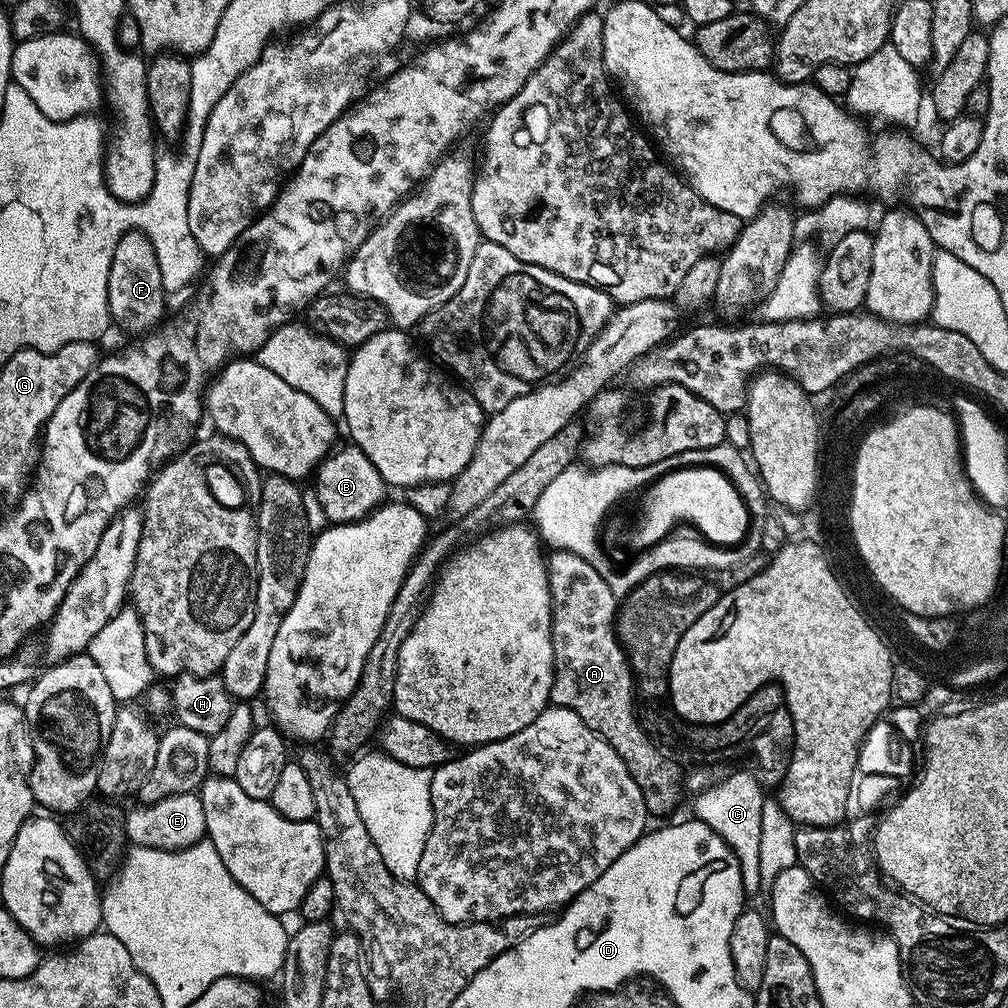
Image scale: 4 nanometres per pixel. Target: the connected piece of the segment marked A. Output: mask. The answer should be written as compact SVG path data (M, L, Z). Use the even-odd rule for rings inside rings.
M559 550L547 553L548 585L552 595L552 650L554 654L554 678L552 679L551 703L558 708L574 710L590 730L594 730L607 744L614 746L618 758L626 764L626 770L638 782L642 790L642 798L646 802L649 813L653 817L664 816L676 808L682 792L682 772L680 768L667 756L660 752L656 744L651 744L649 733L645 732L637 720L637 709L632 708L632 694L634 695L634 677L632 668L628 664L628 657L616 638L616 609L618 596L606 586L602 574L586 562L586 558L578 558L578 554L570 554Z

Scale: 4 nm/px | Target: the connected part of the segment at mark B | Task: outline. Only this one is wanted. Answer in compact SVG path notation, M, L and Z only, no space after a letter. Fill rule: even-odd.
M351 442L345 444L345 448L337 447L329 451L314 472L316 500L320 503L329 525L349 524L360 520L364 516L369 516L386 500L384 496L386 485L382 474L378 474L374 462L370 462L370 458L366 458L364 451L357 448L355 444Z

